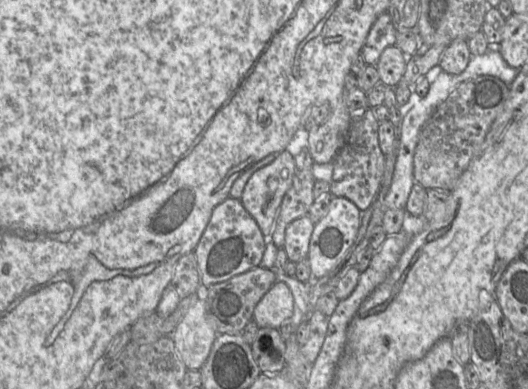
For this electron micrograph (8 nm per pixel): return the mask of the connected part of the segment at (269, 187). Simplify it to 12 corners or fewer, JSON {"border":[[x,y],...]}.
{"border":[[283,150],[240,201],[265,238],[295,172]]}

